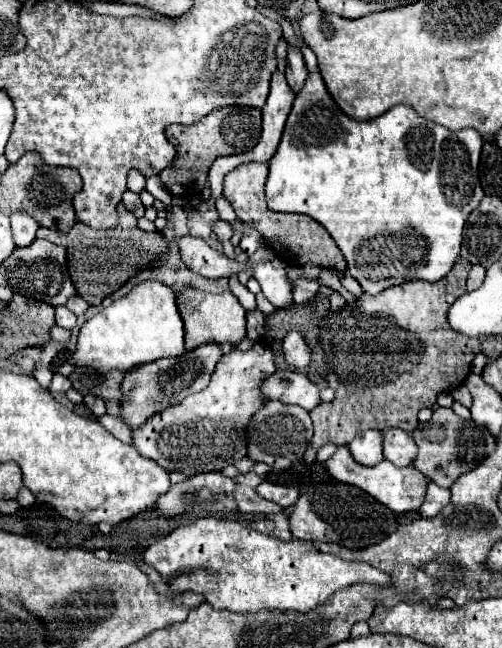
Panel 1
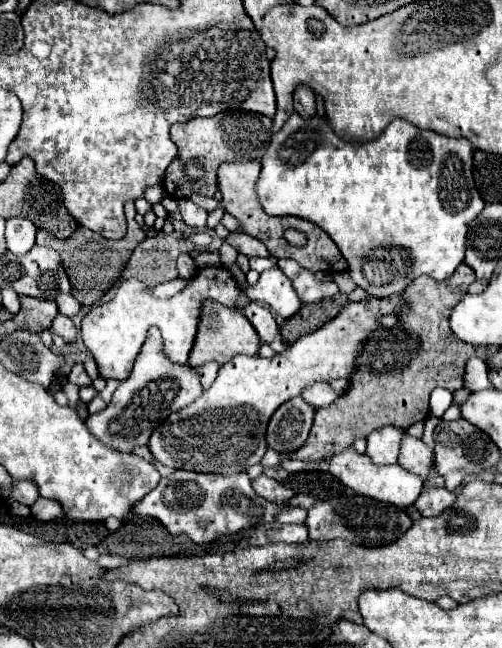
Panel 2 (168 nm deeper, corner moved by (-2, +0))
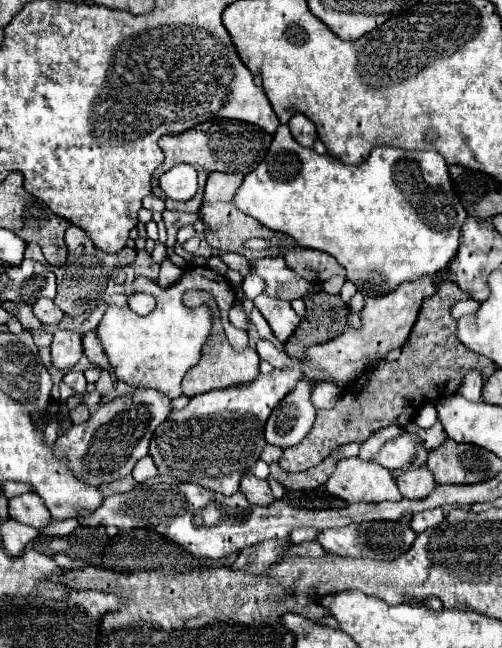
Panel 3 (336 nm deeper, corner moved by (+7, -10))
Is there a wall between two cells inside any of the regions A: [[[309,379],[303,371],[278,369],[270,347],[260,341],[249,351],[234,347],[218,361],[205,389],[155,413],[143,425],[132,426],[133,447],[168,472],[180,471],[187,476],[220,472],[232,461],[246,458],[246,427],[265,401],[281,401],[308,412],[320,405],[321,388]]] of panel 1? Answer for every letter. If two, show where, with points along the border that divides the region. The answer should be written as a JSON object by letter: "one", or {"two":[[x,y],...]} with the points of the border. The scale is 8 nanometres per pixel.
{"A":{"two":[[277,369],[259,383],[260,394],[265,400]]}}

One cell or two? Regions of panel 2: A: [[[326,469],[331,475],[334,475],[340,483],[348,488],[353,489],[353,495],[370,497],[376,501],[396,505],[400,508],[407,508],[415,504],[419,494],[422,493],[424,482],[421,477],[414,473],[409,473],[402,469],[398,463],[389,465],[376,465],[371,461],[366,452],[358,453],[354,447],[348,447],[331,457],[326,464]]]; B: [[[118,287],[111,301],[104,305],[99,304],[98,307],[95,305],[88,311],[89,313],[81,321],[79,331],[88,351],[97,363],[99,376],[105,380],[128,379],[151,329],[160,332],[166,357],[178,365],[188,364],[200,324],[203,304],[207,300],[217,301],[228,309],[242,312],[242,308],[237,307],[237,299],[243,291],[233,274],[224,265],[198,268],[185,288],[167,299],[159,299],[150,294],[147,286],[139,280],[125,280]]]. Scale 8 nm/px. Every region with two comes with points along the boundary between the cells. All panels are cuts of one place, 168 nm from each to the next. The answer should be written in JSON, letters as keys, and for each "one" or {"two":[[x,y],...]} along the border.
{"A":"one","B":"one"}

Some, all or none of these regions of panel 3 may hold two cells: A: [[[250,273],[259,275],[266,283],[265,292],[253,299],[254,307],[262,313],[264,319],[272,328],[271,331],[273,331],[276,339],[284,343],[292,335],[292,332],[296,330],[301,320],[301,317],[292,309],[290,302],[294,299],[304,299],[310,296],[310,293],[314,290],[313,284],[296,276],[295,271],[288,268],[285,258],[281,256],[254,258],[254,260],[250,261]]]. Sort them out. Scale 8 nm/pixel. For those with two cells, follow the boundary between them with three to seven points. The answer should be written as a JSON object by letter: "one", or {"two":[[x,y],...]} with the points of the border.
{"A":{"two":[[264,292],[277,297],[289,302]]}}

